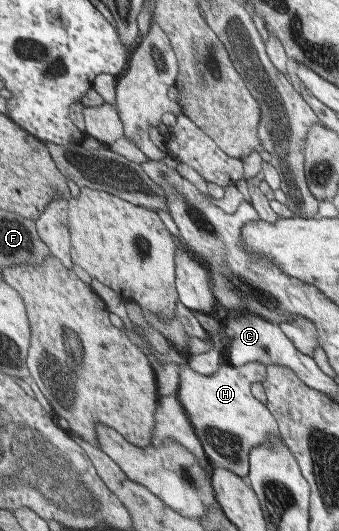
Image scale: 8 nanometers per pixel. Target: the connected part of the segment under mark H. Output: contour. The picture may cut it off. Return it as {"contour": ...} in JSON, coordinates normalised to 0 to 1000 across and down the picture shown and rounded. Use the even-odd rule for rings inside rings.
{"contour":[[[761,680],[720,689],[667,684],[637,704],[622,706],[590,704],[552,684],[525,693],[534,718],[522,748],[546,768],[625,879],[673,883],[726,900],[740,891],[743,847],[791,838],[805,823],[817,831],[829,817],[808,778],[743,742],[743,723],[776,723],[788,714],[788,689]]]}

